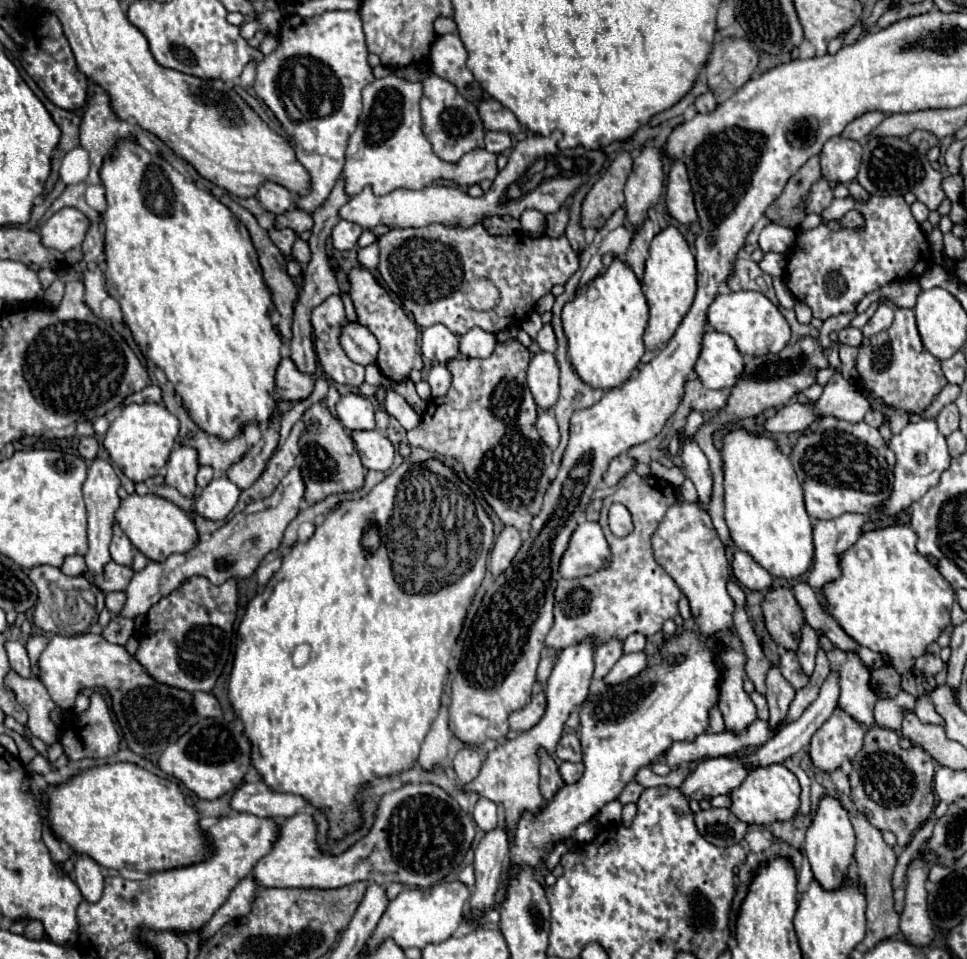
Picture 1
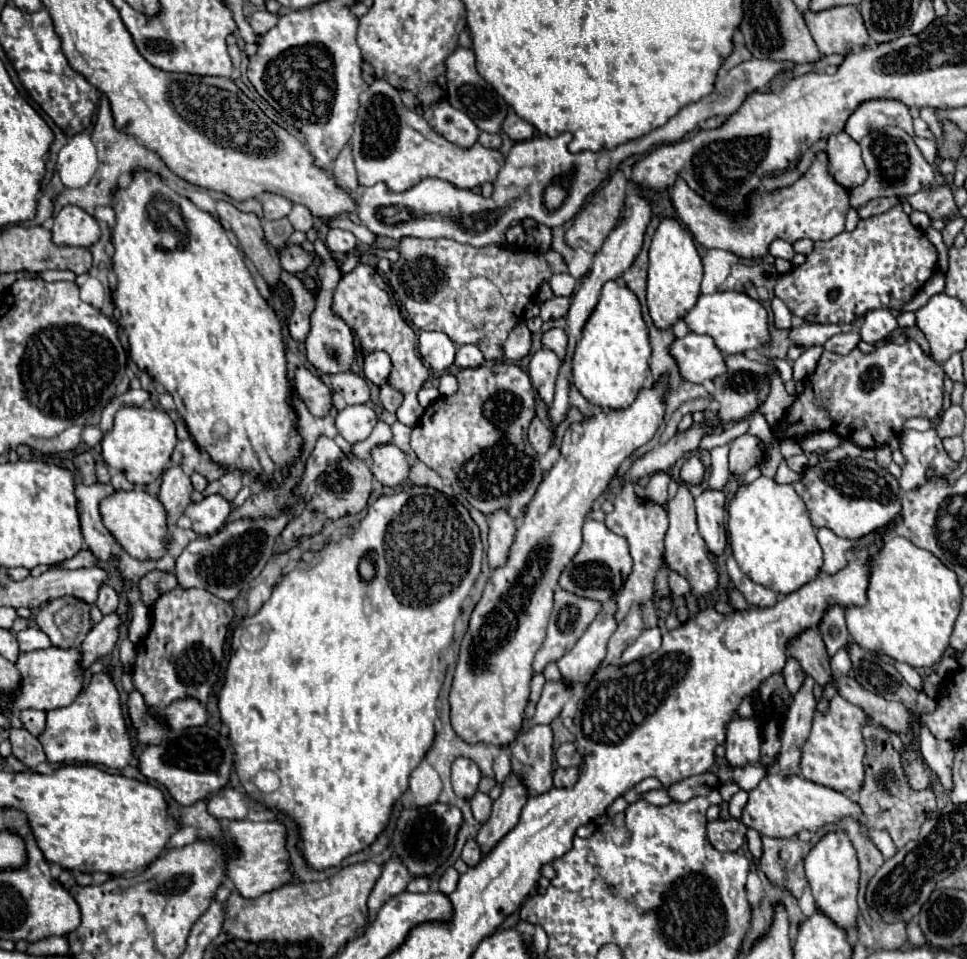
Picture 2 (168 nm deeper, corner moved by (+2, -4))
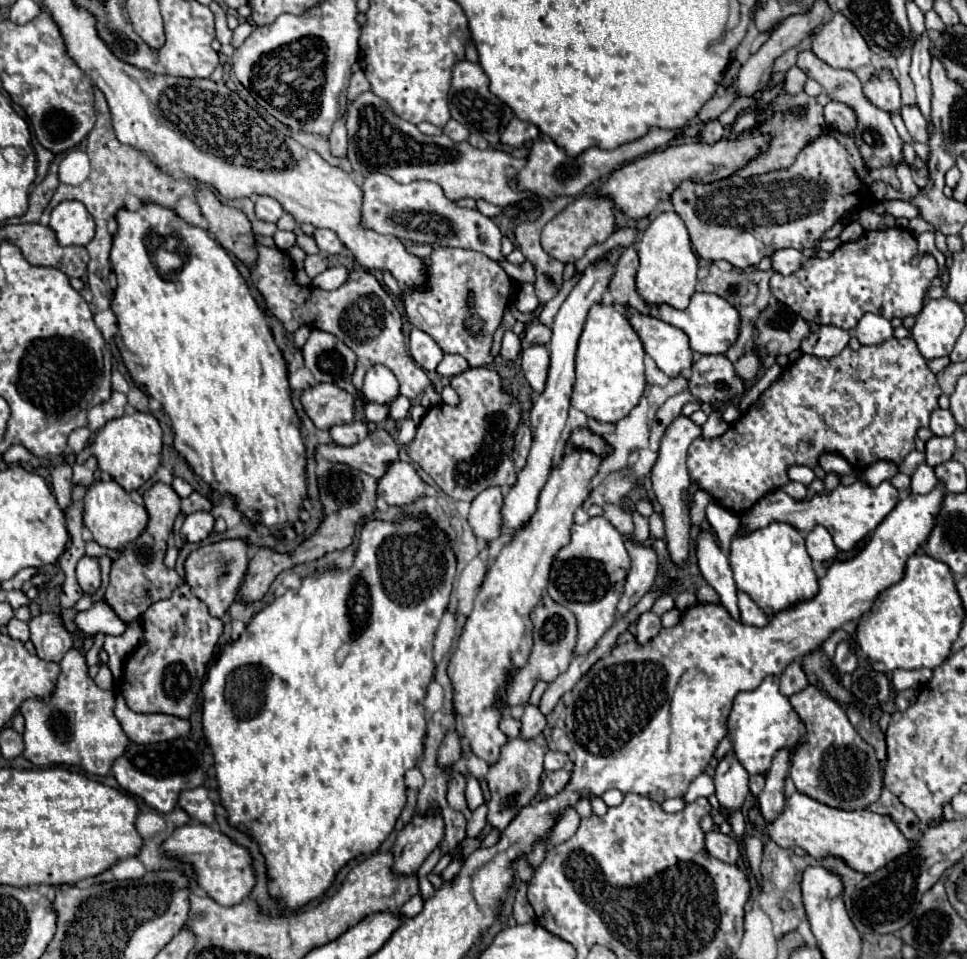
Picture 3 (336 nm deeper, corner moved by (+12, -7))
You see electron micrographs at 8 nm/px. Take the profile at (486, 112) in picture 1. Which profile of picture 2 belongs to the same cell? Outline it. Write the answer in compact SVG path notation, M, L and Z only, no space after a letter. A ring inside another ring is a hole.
M512 110L506 114L504 122L502 122L502 134L508 134L512 140L520 142L520 140L530 140L534 136L534 126L524 122L522 118L518 118Z

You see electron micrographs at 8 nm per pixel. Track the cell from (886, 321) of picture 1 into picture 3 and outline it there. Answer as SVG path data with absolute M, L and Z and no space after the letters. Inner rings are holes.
M868 313L860 319L856 329L852 331L862 345L878 345L888 341L894 335L894 327L890 325L888 319L876 313Z

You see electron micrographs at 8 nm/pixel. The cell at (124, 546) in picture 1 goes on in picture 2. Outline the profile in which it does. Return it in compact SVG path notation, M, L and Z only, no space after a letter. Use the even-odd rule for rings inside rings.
M76 484L78 514L84 542L102 562L108 562L112 558L112 548L116 544L116 538L106 530L100 514L100 502L110 494L114 494L112 484Z

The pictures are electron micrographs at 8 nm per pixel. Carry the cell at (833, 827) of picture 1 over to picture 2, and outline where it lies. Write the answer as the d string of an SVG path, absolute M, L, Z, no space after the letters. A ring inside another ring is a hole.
M828 832L824 834L808 852L804 858L804 868L806 868L806 878L812 888L816 906L830 916L838 926L850 928L856 924L856 914L858 914L858 856L854 852L854 846L850 838L844 832Z

